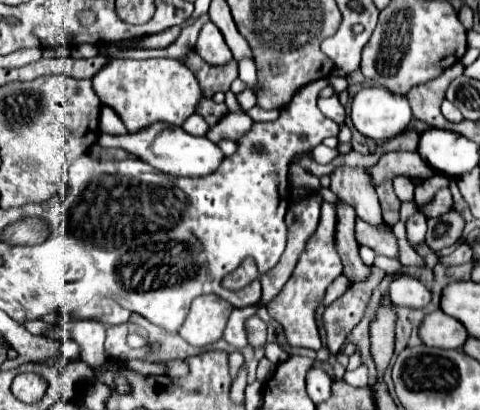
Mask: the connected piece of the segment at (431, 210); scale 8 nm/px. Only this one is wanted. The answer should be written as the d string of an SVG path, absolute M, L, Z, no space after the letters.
M441 188L441 190L435 194L433 202L427 206L427 216L437 218L437 216L441 216L443 212L447 212L447 210L451 208L451 204L453 204L451 190L449 190L449 188Z

